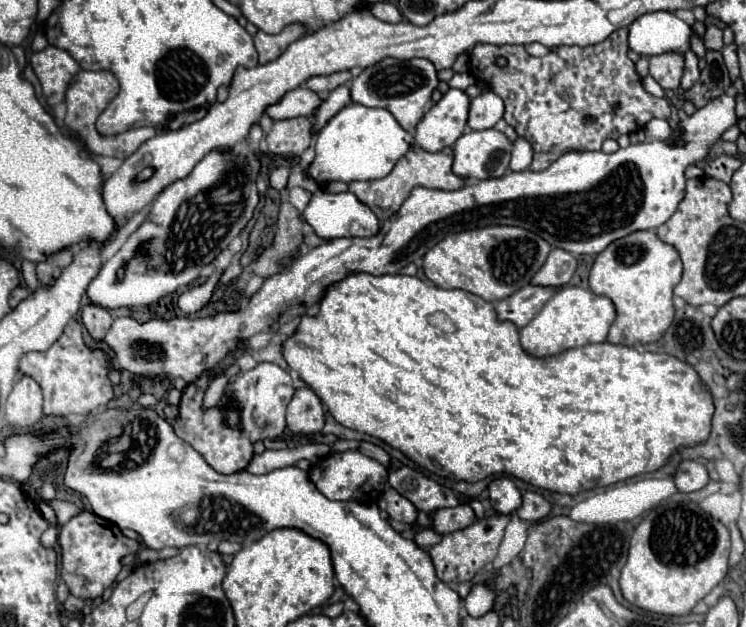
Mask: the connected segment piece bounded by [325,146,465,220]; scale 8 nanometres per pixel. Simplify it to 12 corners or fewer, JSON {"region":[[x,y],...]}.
{"region":[[413,146],[373,182],[329,182],[385,220],[415,186],[459,190],[451,148]]}

